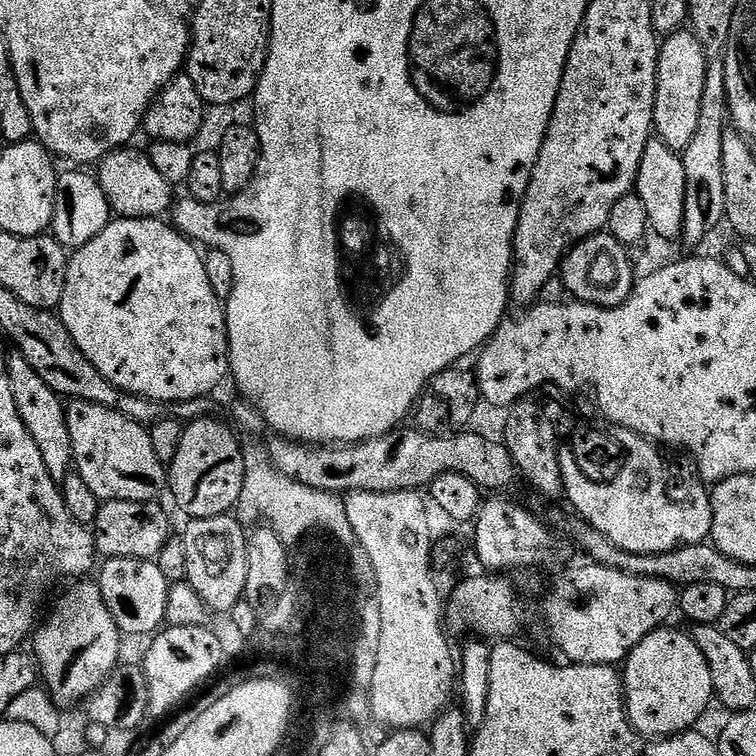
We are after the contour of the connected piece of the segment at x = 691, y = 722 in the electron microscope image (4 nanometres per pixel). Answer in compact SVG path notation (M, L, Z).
M661 626L651 632L624 661L624 702L628 721L641 736L667 738L697 727L704 711L714 704L710 666L687 631Z

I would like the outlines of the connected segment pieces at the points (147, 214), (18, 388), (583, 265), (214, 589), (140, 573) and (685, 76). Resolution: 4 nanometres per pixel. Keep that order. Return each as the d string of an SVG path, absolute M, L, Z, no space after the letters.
M132 146L118 148L99 161L98 179L102 190L117 217L125 220L151 220L163 217L174 204L173 185L169 184L166 178L162 178L162 174L158 174L154 162L147 154L143 151L135 152L134 149Z
M18 351L8 352L8 373L14 406L18 406L18 414L26 430L30 430L30 438L38 442L38 450L42 453L42 462L46 462L46 470L50 470L50 478L64 481L74 468L65 401L50 386L46 386L42 378L38 378L38 370L34 370L34 366L30 366L30 362L26 362L24 355Z
M610 234L589 236L580 241L564 258L562 279L564 287L577 301L597 304L600 308L617 308L632 295L634 275L629 249Z
M232 514L192 520L189 525L182 532L188 563L188 584L198 590L209 611L216 614L231 613L238 601L243 599L246 586L248 536L245 525Z
M105 559L98 568L98 583L114 622L125 637L151 637L164 624L166 581L156 560Z
M691 30L676 32L660 45L652 127L659 140L679 154L690 146L698 130L698 118L702 114L702 94L709 67L710 60L704 55L702 42Z

